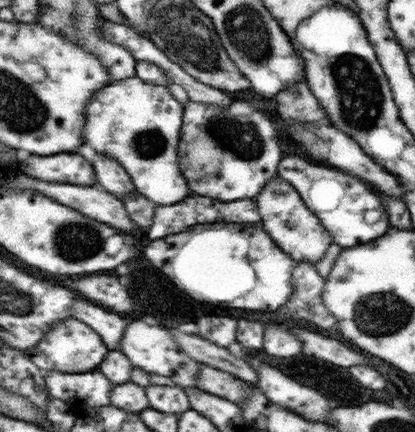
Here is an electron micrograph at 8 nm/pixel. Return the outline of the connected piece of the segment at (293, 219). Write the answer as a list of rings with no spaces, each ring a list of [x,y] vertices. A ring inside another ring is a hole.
[[[281,176],[271,179],[263,190],[253,200],[257,200],[260,223],[263,230],[275,239],[284,252],[287,252],[296,262],[306,262],[313,265],[323,259],[333,236],[321,224],[321,220],[305,205],[295,188]]]

